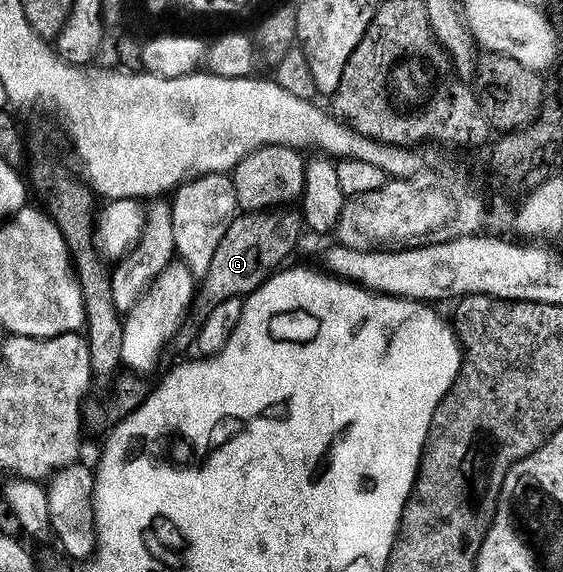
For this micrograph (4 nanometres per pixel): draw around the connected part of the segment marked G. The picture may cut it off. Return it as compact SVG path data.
M284 206L279 210L241 211L234 218L234 222L226 226L226 234L222 234L222 242L218 242L218 250L214 250L210 270L199 281L198 304L201 304L201 309L207 310L218 306L218 302L226 298L249 296L255 288L262 286L262 282L287 261L284 259L295 250L296 243L300 240L300 231L305 231L305 228L301 213L292 206Z

